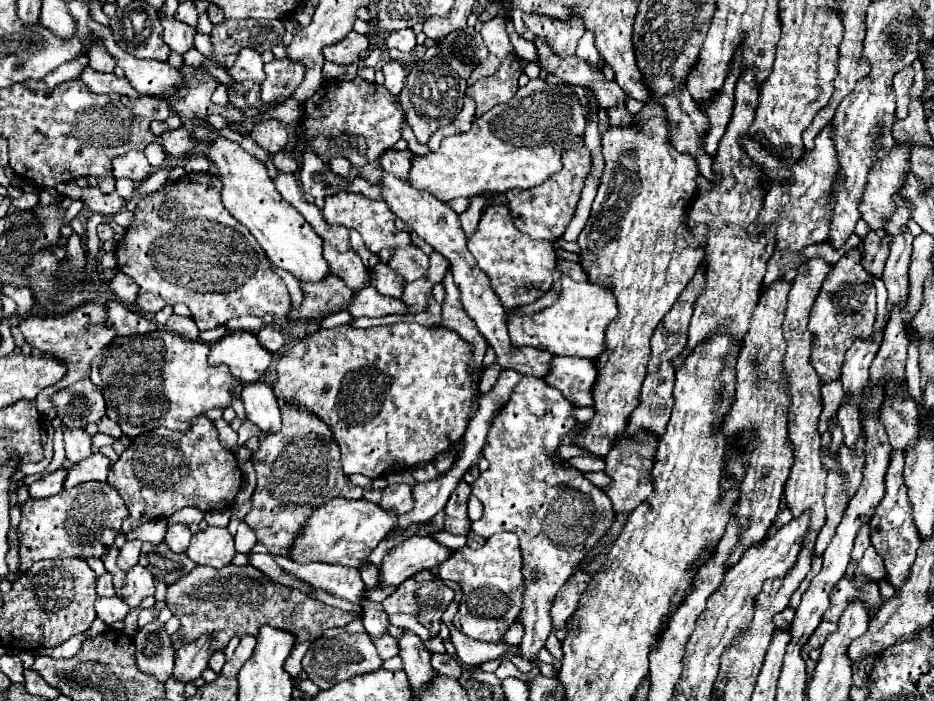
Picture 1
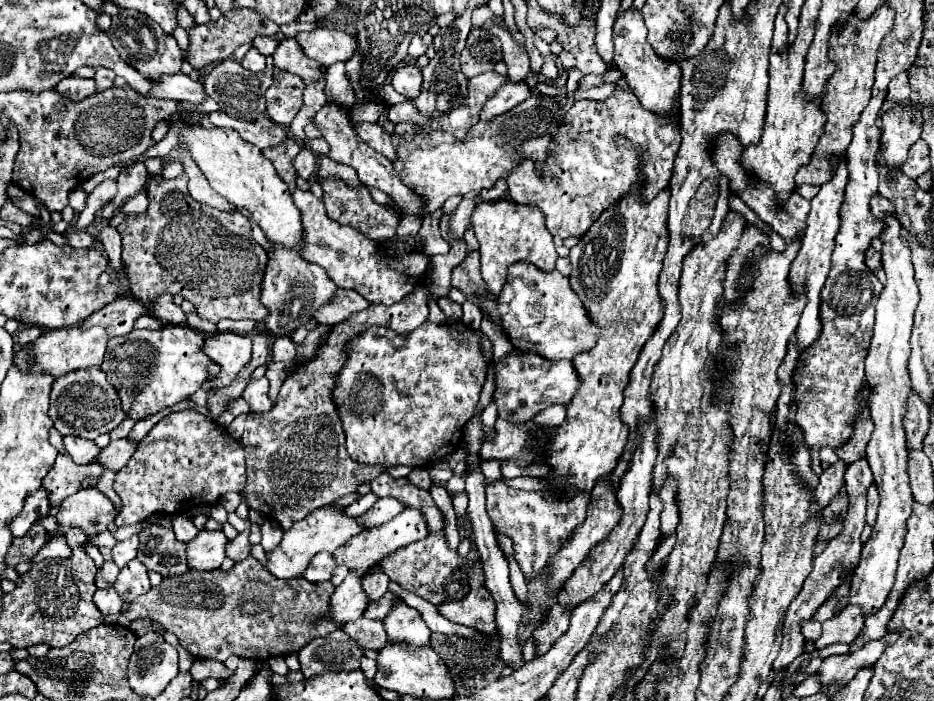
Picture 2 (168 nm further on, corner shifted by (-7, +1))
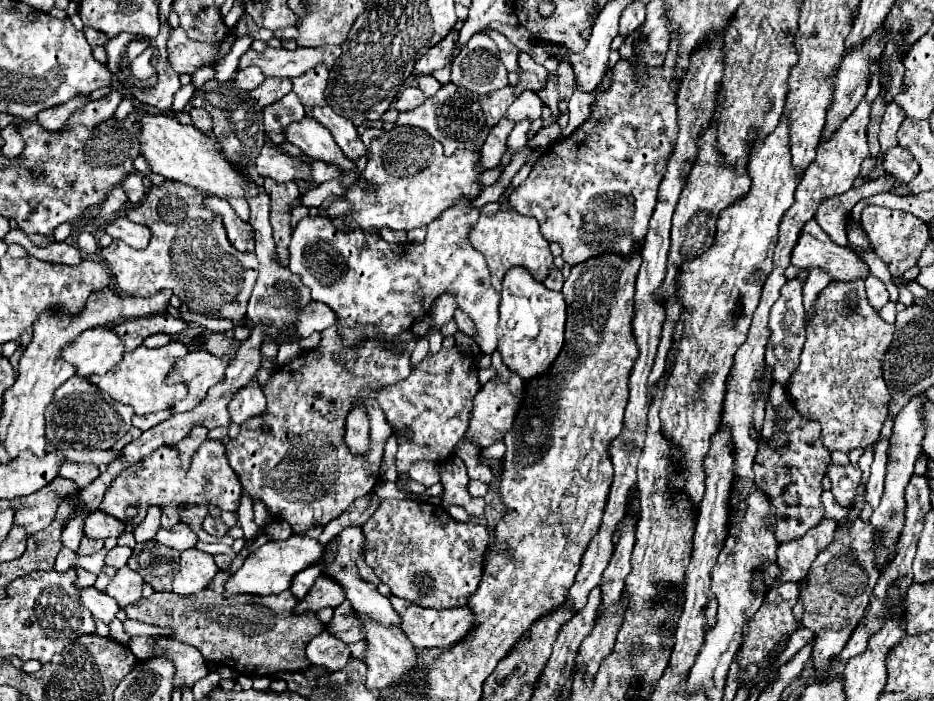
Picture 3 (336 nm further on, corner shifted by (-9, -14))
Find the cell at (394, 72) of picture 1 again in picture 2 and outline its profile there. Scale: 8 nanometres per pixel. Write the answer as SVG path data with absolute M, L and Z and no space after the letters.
M406 65L406 67L400 67L394 77L392 77L392 87L402 93L404 97L412 99L412 97L418 97L420 93L420 85L422 85L422 73L418 67L414 65Z

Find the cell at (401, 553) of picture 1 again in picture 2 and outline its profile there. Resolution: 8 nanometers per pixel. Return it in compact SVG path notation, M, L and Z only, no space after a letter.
M364 571L364 573L348 573L346 575L346 579L342 581L342 585L338 585L336 587L336 591L334 591L334 595L332 595L332 601L330 601L330 619L332 621L336 621L336 623L346 623L346 621L354 621L354 619L358 619L358 617L362 617L364 615L364 611L366 611L366 607L368 607L368 595L366 595L366 591L364 591L364 587L362 587L362 581L364 581L364 575L366 575L368 571Z

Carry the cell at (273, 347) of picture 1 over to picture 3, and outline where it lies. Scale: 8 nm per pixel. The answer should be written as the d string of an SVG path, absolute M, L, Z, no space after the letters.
M192 428L192 432L182 442L176 444L176 452L180 452L180 464L182 464L182 468L186 468L190 464L194 452L206 440L206 434L208 434L206 428Z

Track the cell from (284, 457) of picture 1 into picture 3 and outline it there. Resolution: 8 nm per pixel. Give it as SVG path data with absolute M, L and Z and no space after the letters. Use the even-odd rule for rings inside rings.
M336 326L322 330L320 336L322 338L316 350L302 352L292 362L276 368L276 372L264 384L264 396L268 400L266 412L262 416L252 416L244 424L240 424L240 434L226 444L228 462L240 476L244 490L252 498L260 498L274 518L290 522L294 534L316 524L328 524L330 520L338 518L356 498L370 494L374 484L380 480L384 442L392 434L392 428L386 422L382 408L378 408L374 392L378 392L378 388L402 382L406 380L406 376L410 376L410 352L418 340L418 336L410 332L408 350L402 354L392 354L378 342L364 342L358 348L344 346ZM354 406L362 406L366 414L370 414L370 452L366 452L366 456L352 456L344 442L346 416Z

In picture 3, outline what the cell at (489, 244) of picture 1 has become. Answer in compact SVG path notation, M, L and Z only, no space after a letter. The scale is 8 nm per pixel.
M514 208L500 210L498 214L492 214L492 216L490 214L480 214L474 228L470 228L468 240L486 258L488 270L492 274L492 284L498 292L502 290L502 278L510 268L522 266L522 268L530 270L530 274L538 282L542 282L548 274L548 268L554 262L554 256L550 254L548 242L544 240L542 232L540 232L538 220L522 216L522 214L514 212Z

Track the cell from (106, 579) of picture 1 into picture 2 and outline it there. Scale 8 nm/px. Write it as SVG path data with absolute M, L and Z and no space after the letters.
M104 563L96 573L96 585L98 589L108 589L114 585L116 577L120 573L120 567L116 563Z

